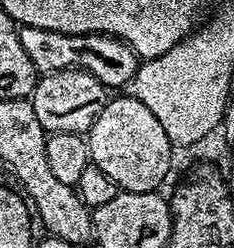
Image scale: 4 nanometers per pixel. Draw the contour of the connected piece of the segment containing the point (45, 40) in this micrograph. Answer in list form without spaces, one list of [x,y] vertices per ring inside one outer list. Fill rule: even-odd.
[[[19,26],[20,45],[24,45],[24,53],[32,59],[32,65],[40,73],[63,71],[65,67],[79,67],[81,71],[92,73],[107,89],[125,88],[138,72],[140,60],[122,39],[112,35],[65,35],[52,29],[36,29]]]

